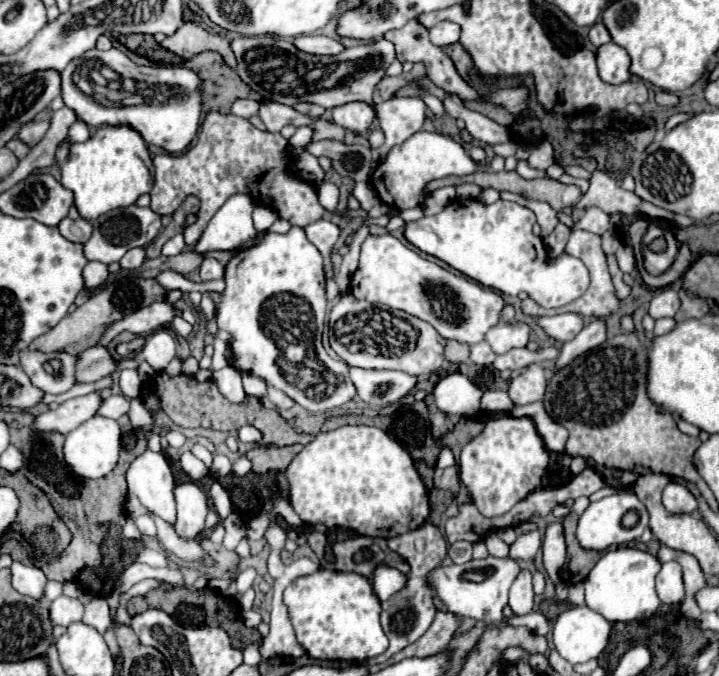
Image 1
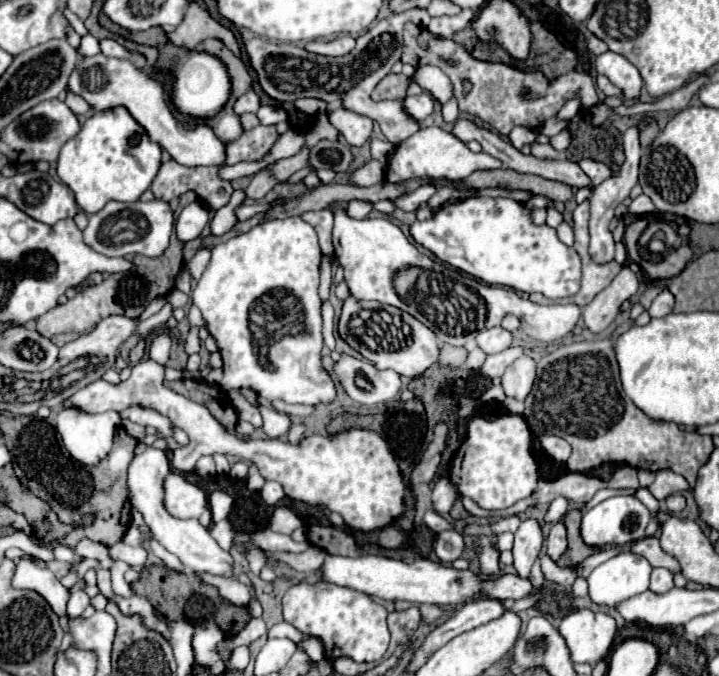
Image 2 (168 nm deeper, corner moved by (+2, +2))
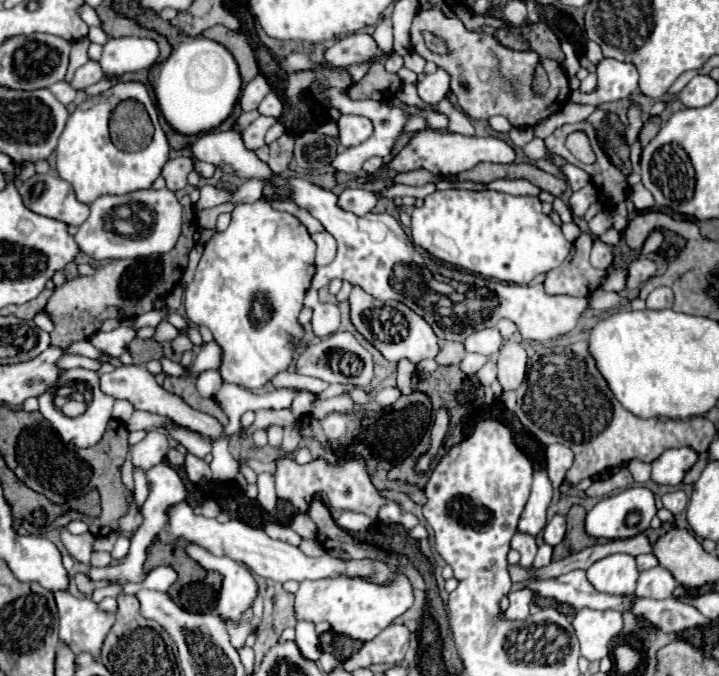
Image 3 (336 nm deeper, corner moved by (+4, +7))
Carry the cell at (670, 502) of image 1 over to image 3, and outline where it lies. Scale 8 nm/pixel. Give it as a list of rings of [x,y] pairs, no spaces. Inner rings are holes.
[[[682,490],[668,492],[668,494],[664,494],[664,496],[662,496],[662,506],[664,506],[664,508],[668,508],[672,514],[682,512],[682,510],[686,508],[686,504],[688,504],[688,498],[686,498],[686,494],[684,494]]]

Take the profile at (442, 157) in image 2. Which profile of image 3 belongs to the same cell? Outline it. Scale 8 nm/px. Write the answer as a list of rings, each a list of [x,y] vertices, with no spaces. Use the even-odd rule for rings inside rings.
[[[424,128],[424,130],[418,130],[414,134],[414,138],[402,150],[398,150],[388,164],[384,164],[384,168],[392,170],[392,172],[410,172],[410,170],[424,168],[436,176],[454,178],[456,174],[470,170],[480,162],[510,164],[510,162],[514,162],[514,156],[516,156],[514,150],[498,138],[476,138],[476,136],[468,138],[468,136],[462,136],[456,132],[438,132],[438,130]]]

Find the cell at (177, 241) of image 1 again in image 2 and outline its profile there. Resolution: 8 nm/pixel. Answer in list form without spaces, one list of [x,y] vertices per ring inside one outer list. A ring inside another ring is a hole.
[[[194,201],[180,213],[176,221],[176,233],[180,241],[196,239],[210,221],[210,209],[202,201]]]

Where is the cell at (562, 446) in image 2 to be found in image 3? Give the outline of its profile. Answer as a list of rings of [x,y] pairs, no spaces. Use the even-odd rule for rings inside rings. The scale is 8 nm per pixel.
[[[550,444],[546,448],[546,462],[552,488],[558,488],[566,476],[566,470],[572,466],[572,450],[564,444]]]

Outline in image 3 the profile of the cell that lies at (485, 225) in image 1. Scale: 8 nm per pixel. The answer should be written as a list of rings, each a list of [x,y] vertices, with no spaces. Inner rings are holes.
[[[444,190],[426,196],[424,206],[412,212],[412,242],[448,264],[514,284],[528,284],[532,278],[558,268],[572,248],[572,244],[564,240],[560,226],[556,226],[550,216],[542,214],[538,198],[470,190]]]

